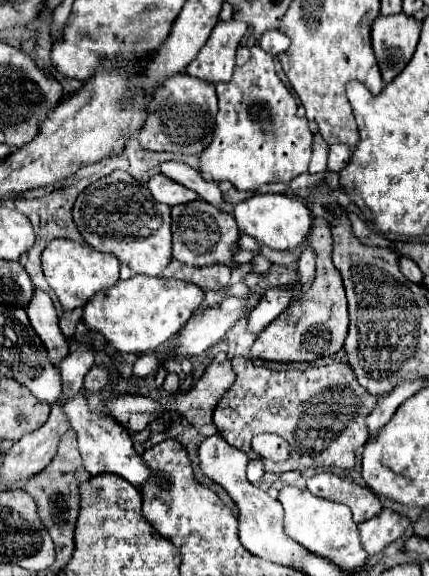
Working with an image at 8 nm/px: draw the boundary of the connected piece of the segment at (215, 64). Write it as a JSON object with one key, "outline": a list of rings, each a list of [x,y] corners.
{"outline":[[[219,21],[199,55],[187,65],[187,73],[211,83],[229,81],[235,71],[235,49],[245,31],[247,25],[241,21]]]}

